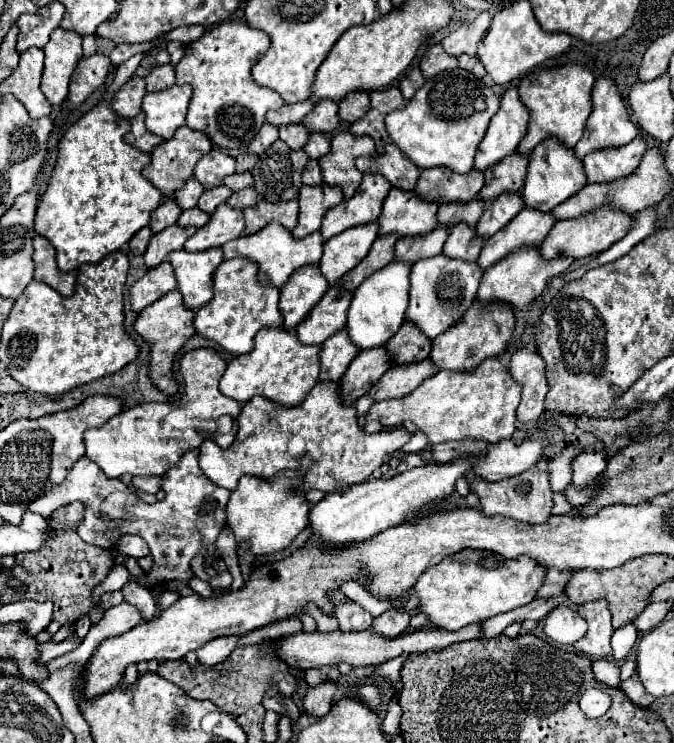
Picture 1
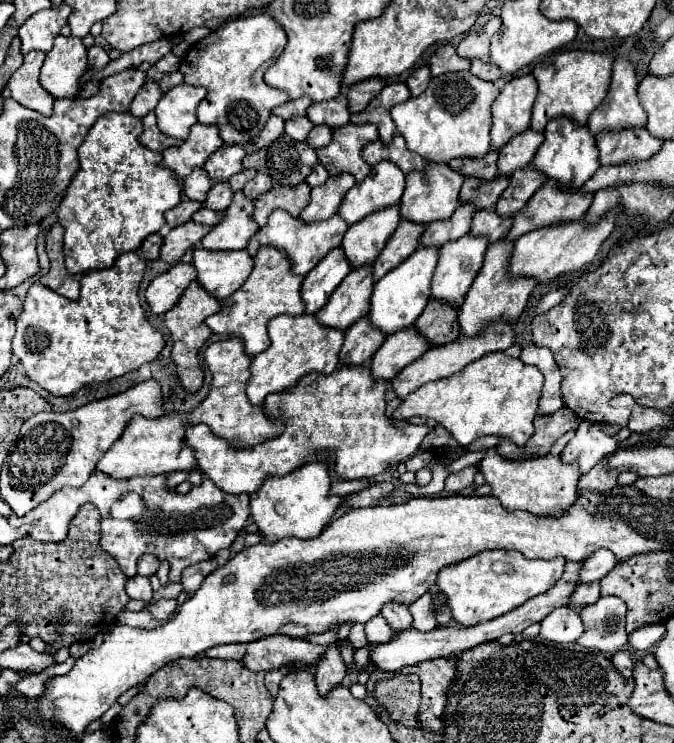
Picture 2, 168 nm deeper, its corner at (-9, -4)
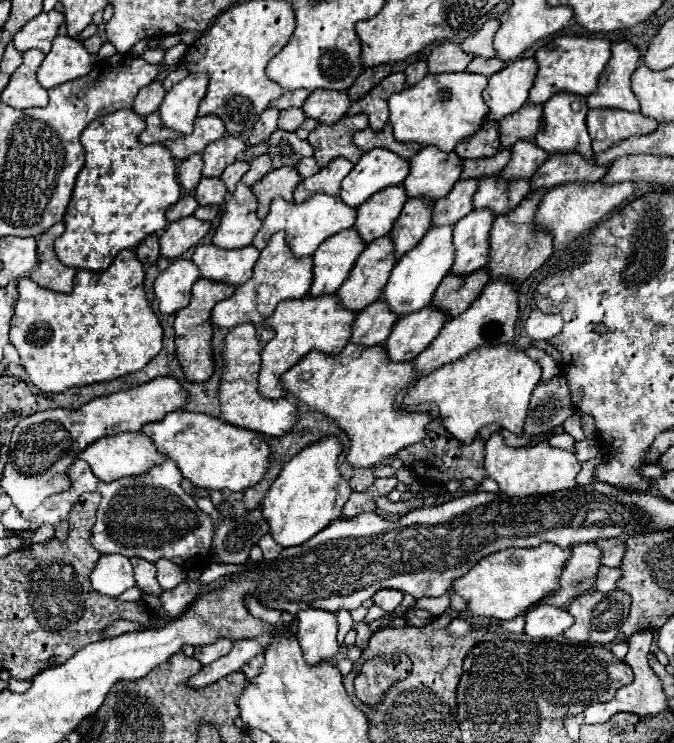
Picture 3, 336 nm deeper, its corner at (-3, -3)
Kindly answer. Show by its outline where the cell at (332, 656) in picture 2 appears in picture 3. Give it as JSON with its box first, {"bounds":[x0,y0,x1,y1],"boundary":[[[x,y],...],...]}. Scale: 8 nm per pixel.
{"bounds":[296,610,340,666],"boundary":[[[300,610],[296,614],[298,622],[298,642],[304,652],[304,660],[308,666],[316,666],[322,662],[330,662],[340,646],[336,642],[336,614],[326,610]]]}

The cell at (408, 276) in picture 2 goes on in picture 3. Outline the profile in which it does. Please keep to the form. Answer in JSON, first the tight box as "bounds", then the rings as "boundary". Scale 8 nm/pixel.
{"bounds":[382,226,454,316],"boundary":[[[452,226],[430,228],[426,232],[426,236],[418,242],[418,246],[414,246],[414,250],[410,250],[396,262],[396,266],[392,268],[392,274],[382,290],[382,300],[388,304],[390,312],[396,316],[406,316],[406,314],[426,308],[434,296],[434,290],[442,282],[442,278],[448,274],[452,262],[454,262]]]}

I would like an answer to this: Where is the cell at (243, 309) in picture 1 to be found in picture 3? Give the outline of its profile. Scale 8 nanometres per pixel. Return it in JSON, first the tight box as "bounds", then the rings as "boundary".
{"bounds":[212,232,312,344],"boundary":[[[276,232],[266,248],[260,252],[260,258],[254,266],[252,278],[238,286],[236,292],[218,302],[212,310],[212,324],[216,328],[234,328],[240,324],[252,324],[256,328],[256,338],[258,342],[266,344],[272,340],[272,330],[262,330],[262,322],[272,314],[272,310],[278,306],[282,300],[298,300],[308,294],[312,282],[312,258],[294,258],[292,250],[288,248],[284,234]]]}

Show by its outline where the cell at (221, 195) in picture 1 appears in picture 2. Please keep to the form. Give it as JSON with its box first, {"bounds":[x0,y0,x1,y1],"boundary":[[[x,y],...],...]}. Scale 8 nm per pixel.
{"bounds":[204,181,232,211],"boundary":[[[222,181],[222,183],[212,185],[212,189],[206,195],[204,207],[212,209],[212,211],[226,211],[230,201],[232,201],[232,189],[230,189],[228,181]]]}

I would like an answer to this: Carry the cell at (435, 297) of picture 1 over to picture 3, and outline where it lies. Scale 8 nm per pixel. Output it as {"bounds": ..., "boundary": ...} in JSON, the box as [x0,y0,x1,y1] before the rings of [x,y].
{"bounds":[450,210,494,276],"boundary":[[[472,210],[454,224],[454,264],[450,274],[468,276],[488,262],[488,234],[494,222],[490,210]]]}

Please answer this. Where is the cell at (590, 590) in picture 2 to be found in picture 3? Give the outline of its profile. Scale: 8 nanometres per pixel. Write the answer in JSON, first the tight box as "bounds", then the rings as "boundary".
{"bounds":[594,566,620,592],"boundary":[[[600,566],[598,570],[598,578],[594,582],[594,590],[598,592],[612,592],[616,588],[616,580],[620,578],[620,568],[608,568],[608,566]]]}

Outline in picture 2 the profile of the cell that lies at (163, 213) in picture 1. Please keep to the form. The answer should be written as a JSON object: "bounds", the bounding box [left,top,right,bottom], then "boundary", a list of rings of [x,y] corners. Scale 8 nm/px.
{"bounds":[166,199,202,227],"boundary":[[[186,199],[186,201],[178,203],[174,209],[166,211],[166,223],[168,223],[170,227],[178,227],[178,225],[190,221],[190,217],[192,217],[200,207],[202,207],[202,203]]]}

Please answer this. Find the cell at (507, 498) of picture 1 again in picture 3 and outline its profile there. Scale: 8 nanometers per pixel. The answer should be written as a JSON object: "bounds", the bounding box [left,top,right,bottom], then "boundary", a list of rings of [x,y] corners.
{"bounds":[484,434,580,496],"boundary":[[[492,434],[486,442],[484,468],[492,480],[500,486],[500,492],[506,496],[538,496],[552,494],[558,490],[568,490],[576,486],[576,474],[580,462],[572,450],[552,448],[548,442],[540,442],[532,448],[510,448],[504,444],[500,434]]]}

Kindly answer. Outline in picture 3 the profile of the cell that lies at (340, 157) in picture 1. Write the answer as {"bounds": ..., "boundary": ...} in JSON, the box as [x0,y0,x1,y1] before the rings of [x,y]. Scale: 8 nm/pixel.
{"bounds":[308,114,368,168],"boundary":[[[358,114],[358,116],[344,116],[336,124],[320,124],[310,136],[308,142],[314,148],[314,158],[320,168],[328,166],[334,158],[346,158],[352,164],[358,164],[362,152],[356,148],[352,142],[352,134],[368,128],[368,116]]]}

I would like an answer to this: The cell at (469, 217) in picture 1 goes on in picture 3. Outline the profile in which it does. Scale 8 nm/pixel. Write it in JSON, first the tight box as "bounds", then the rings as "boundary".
{"bounds":[462,150,510,180],"boundary":[[[502,150],[492,158],[482,158],[482,160],[464,160],[462,164],[462,180],[470,178],[488,178],[488,176],[498,176],[504,166],[510,160],[510,150]]]}

